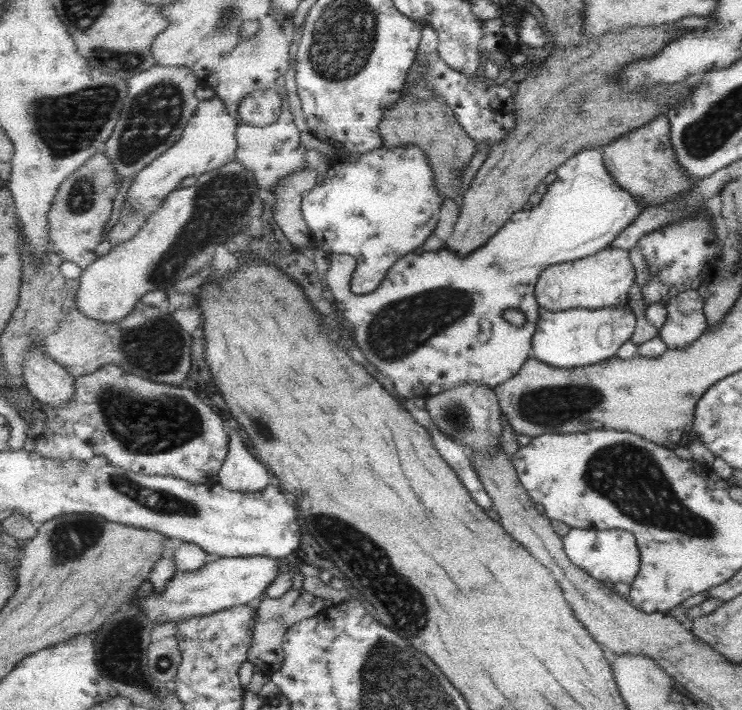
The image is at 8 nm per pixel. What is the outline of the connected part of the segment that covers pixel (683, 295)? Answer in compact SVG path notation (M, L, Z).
M685 290L665 300L666 319L659 328L659 337L667 349L683 349L708 328L702 298L696 290Z

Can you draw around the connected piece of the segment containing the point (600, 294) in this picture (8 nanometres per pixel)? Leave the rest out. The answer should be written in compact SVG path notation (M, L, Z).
M609 246L588 257L549 265L540 274L535 294L540 306L550 311L619 308L629 302L628 293L633 282L634 271L627 250Z

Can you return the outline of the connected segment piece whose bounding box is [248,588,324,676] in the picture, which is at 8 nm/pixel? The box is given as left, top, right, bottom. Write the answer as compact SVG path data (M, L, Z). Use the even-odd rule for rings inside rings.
M290 588L278 598L262 598L257 609L259 613L256 614L256 626L253 627L253 644L248 652L248 662L251 662L262 673L271 676L285 663L284 640L287 632L294 624L321 612L324 609L323 599L303 588Z

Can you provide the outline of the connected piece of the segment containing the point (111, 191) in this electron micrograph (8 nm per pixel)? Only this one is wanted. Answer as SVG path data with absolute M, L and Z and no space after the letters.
M105 153L89 158L85 166L81 166L67 182L61 184L48 217L51 244L61 258L74 262L81 269L86 269L98 259L94 252L103 238L107 220L113 216L113 200L119 189L119 173Z

